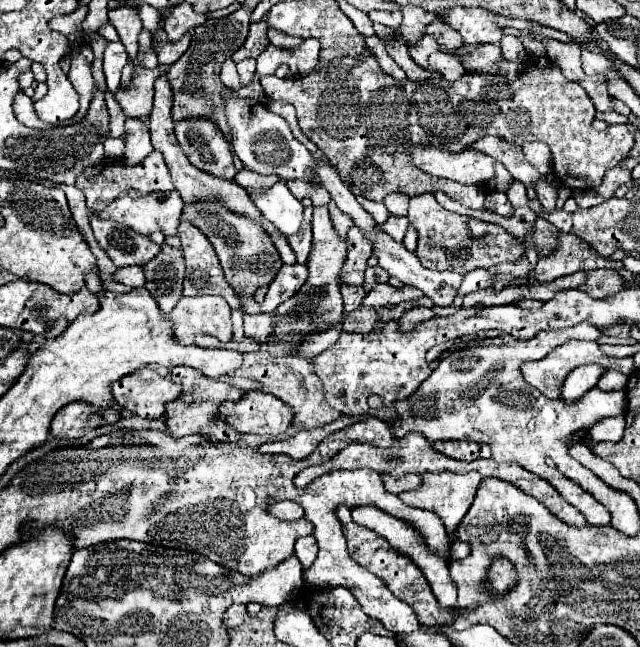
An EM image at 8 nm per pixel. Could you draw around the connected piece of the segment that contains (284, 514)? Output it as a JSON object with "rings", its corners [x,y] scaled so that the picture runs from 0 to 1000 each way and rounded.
{"rings":[[[448,771],[420,777],[417,790],[427,799],[439,799],[439,802],[470,802],[473,799],[473,787],[461,774],[448,774]]]}

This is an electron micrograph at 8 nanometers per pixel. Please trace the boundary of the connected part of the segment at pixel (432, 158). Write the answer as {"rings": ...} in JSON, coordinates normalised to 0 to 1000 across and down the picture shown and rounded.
{"rings":[[[655,224],[642,230],[642,243],[645,255],[652,255],[655,261],[677,267],[680,274],[708,277],[727,286],[755,286],[770,274],[770,246],[745,230],[727,230],[717,240],[705,240],[692,230]]]}

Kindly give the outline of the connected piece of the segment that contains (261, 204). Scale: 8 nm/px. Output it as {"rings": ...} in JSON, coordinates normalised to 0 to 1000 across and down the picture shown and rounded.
{"rings":[[[445,280],[430,283],[420,295],[395,298],[402,323],[411,329],[417,342],[423,342],[442,363],[458,363],[470,357],[473,342],[473,317],[470,311],[448,292]]]}

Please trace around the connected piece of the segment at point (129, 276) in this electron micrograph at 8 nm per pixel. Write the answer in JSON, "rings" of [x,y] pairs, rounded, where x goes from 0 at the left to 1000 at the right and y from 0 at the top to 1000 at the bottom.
{"rings":[[[208,410],[208,413],[192,413],[192,416],[183,416],[180,425],[177,425],[180,434],[186,437],[195,437],[195,440],[205,440],[205,444],[223,444],[227,440],[227,425],[223,425],[223,416]]]}

